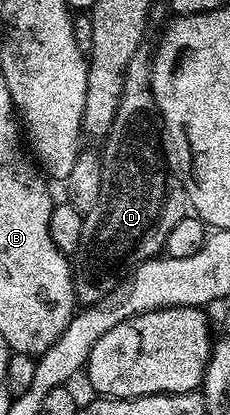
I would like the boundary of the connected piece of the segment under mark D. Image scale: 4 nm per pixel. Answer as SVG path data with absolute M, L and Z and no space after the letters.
M142 47L138 49L136 55L131 59L131 63L127 63L127 71L123 79L123 91L119 99L119 107L117 108L117 117L113 120L113 125L109 129L109 136L104 138L105 157L100 158L101 162L101 186L99 187L99 199L95 199L95 207L91 207L89 213L84 214L81 225L81 242L77 245L77 261L72 262L73 266L73 296L78 306L94 305L102 301L107 295L111 295L111 291L115 291L115 287L121 284L123 278L137 266L150 261L151 258L158 256L164 250L167 243L167 235L171 235L171 231L175 227L175 223L179 223L179 219L187 216L187 202L185 199L185 189L181 186L180 179L177 174L169 168L167 164L166 154L163 152L163 133L159 128L159 114L157 104L155 103L155 95L153 94L153 84L151 83L151 75L153 74L153 66L151 64L151 53L148 48Z

